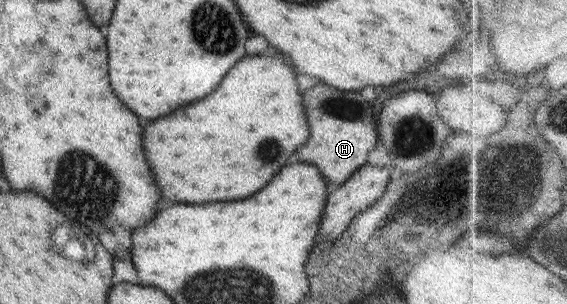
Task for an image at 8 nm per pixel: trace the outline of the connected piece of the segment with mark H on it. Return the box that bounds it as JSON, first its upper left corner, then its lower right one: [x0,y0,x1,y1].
[297,83,378,184]

